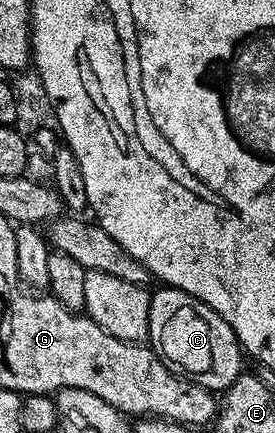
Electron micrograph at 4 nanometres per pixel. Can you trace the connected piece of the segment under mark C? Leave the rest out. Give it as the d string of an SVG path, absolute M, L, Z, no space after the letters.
M162 285L159 288L158 292L155 290L151 294L148 309L148 329L150 330L148 343L154 354L172 374L193 383L199 383L207 391L225 392L226 388L232 385L232 381L236 381L236 377L244 371L242 367L244 352L238 344L236 333L228 325L228 321L224 321L224 317L220 317L220 313L213 311L202 299L192 297L175 287Z

